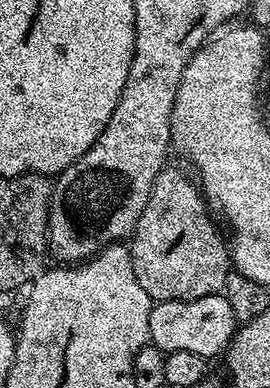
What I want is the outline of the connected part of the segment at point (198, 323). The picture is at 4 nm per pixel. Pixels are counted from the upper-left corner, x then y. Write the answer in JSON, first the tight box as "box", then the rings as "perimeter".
{"box":[148,294,237,358],"perimeter":[[[223,294],[193,300],[161,300],[153,303],[148,339],[165,354],[174,350],[190,350],[190,354],[211,358],[227,349],[237,327],[234,310],[230,310],[230,302],[226,302]]]}

